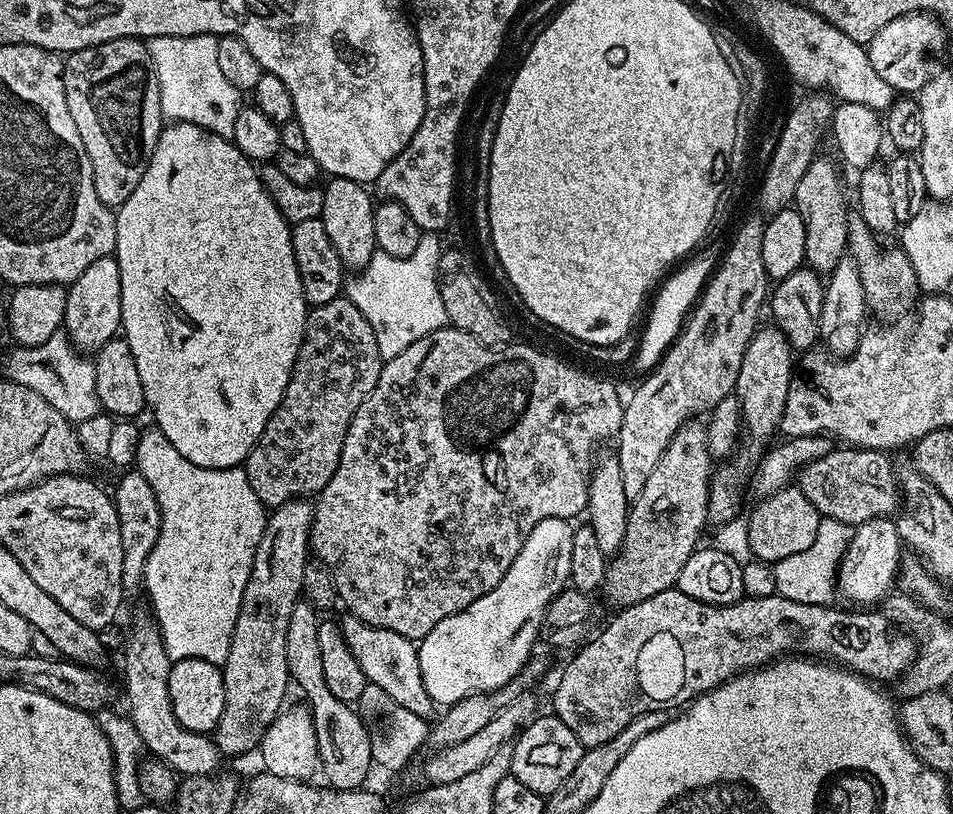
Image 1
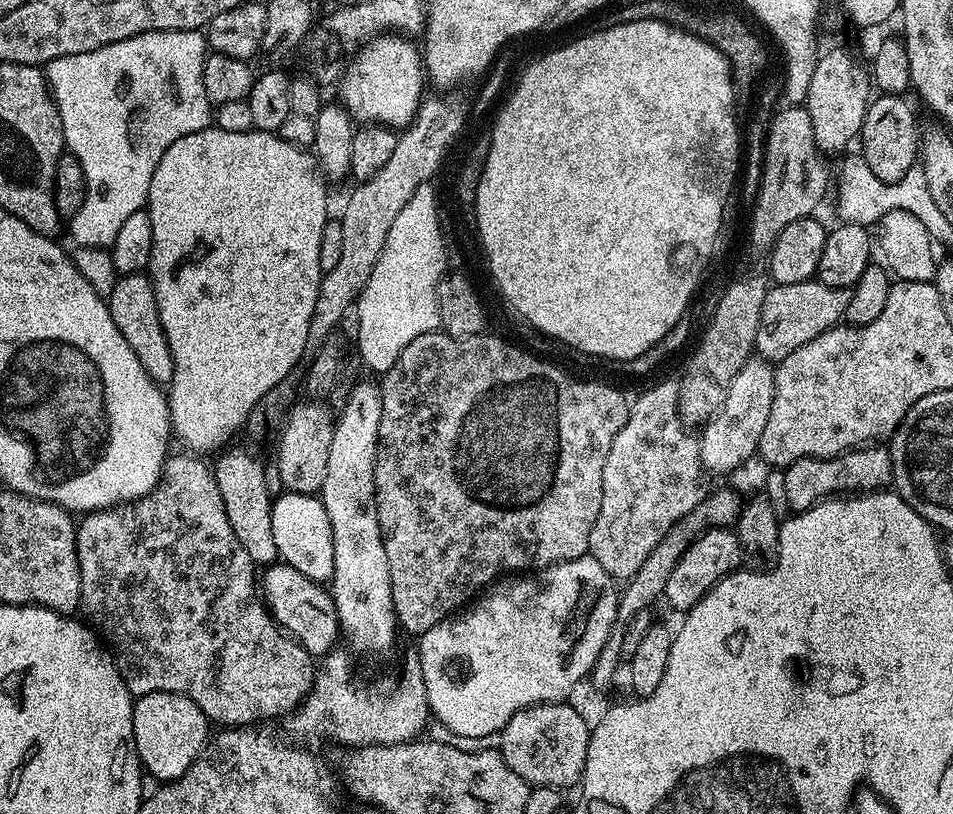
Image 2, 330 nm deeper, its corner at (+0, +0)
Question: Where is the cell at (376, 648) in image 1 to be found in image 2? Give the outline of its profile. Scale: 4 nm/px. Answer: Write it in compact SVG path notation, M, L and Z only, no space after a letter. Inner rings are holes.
M277 562L263 569L258 588L268 611L272 613L272 619L314 658L323 658L327 652L337 647L341 635L340 619L331 591L323 583L298 574L294 566Z

